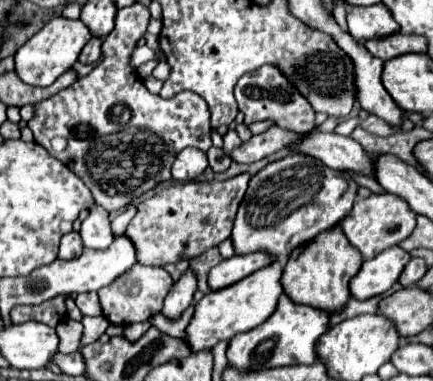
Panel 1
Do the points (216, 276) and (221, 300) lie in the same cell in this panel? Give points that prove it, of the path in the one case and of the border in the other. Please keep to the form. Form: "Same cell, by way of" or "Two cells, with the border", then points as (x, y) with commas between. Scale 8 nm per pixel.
Two cells, with the border (211, 291), (217, 291), (221, 288), (229, 287), (231, 284), (236, 284), (244, 280), (249, 274), (253, 274), (253, 272), (270, 264)

